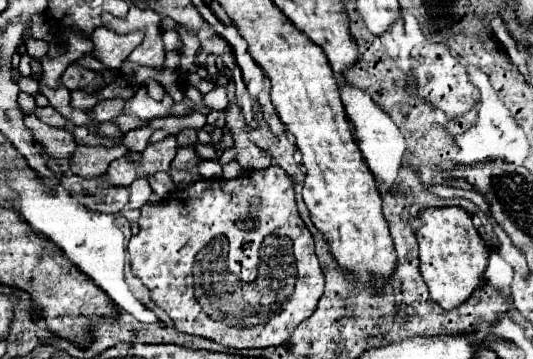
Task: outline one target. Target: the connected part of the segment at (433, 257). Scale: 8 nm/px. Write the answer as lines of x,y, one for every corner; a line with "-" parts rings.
462,208
426,210
420,214
420,222
422,226
416,232
420,244
420,272
428,284
432,300
444,310
452,310
484,286
490,246
482,240
472,218

